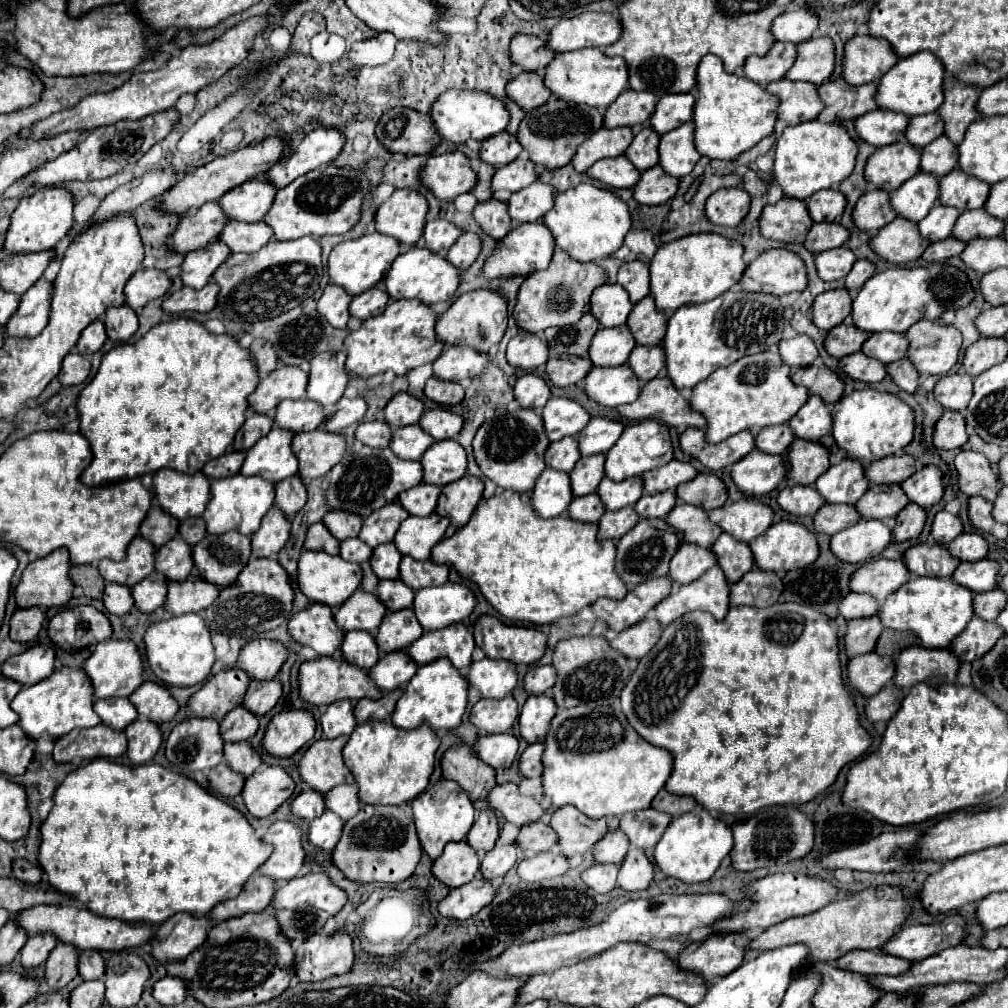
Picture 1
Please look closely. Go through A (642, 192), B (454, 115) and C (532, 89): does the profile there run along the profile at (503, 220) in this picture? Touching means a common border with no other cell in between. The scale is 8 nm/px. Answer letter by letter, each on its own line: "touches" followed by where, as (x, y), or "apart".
A: apart
B: apart
C: apart

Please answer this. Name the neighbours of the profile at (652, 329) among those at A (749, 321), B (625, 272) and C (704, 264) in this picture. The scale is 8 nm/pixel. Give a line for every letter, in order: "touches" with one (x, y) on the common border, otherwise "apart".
A: touches (665, 330)
B: touches (641, 298)
C: touches (656, 307)

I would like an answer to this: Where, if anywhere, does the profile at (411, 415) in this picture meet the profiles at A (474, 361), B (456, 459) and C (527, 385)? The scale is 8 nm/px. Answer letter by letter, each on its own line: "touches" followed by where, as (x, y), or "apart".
A: apart
B: apart
C: apart

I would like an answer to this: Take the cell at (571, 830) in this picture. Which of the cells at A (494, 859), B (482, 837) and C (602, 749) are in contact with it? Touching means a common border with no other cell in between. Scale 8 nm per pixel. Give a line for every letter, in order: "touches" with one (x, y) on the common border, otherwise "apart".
A: apart
B: apart
C: touches (581, 812)

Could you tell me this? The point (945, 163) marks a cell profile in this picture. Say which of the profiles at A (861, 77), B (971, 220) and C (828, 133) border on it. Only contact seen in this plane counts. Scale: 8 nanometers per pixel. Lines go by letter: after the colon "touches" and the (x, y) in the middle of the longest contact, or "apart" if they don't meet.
A: apart
B: apart
C: apart

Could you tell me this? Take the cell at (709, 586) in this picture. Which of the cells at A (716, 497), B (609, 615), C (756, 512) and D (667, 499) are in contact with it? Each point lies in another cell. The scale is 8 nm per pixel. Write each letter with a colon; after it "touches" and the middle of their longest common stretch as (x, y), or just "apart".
A: apart
B: touches (664, 598)
C: apart
D: apart

